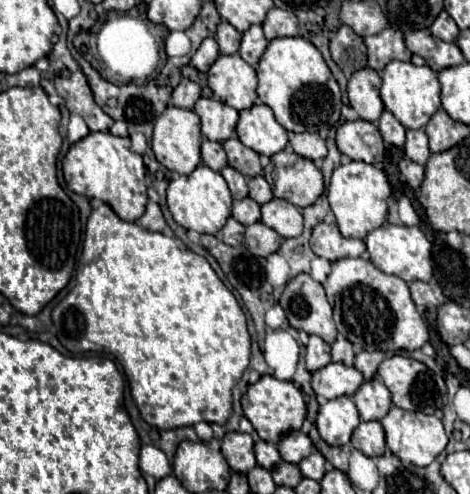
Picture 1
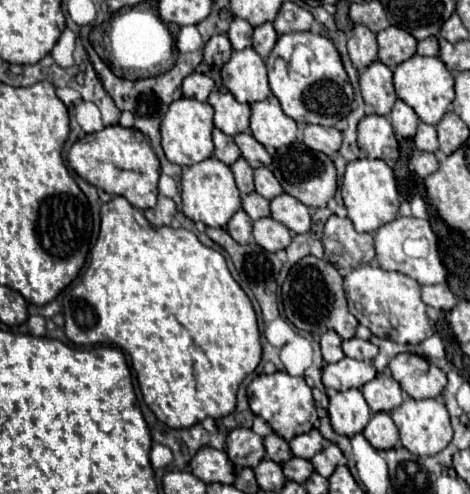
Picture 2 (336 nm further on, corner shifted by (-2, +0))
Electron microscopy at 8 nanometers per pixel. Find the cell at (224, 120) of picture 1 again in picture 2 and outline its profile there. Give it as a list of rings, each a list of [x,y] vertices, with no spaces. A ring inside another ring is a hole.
[[[214,90],[208,98],[214,108],[214,126],[228,136],[246,132],[250,126],[250,106],[240,104],[230,92]]]

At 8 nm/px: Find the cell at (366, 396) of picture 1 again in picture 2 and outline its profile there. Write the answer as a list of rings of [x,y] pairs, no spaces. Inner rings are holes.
[[[386,372],[376,374],[374,380],[364,384],[362,394],[368,406],[372,408],[372,412],[392,412],[404,402],[400,384]]]

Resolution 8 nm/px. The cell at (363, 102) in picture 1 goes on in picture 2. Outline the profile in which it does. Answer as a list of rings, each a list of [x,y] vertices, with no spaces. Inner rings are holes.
[[[382,62],[370,64],[360,74],[360,92],[364,102],[370,104],[376,114],[386,116],[398,98],[392,84],[392,70]]]

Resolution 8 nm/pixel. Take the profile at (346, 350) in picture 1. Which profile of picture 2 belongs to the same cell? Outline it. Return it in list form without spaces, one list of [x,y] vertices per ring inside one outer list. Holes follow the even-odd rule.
[[[350,338],[342,342],[342,350],[348,358],[356,358],[356,360],[364,360],[364,362],[372,362],[378,354],[378,346],[368,342],[368,340],[360,340],[360,338]]]

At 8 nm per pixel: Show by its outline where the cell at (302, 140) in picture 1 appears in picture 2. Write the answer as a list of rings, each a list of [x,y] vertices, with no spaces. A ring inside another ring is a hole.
[[[306,124],[304,126],[304,144],[316,152],[324,152],[324,154],[332,156],[334,152],[338,152],[338,148],[342,144],[342,134],[336,128]]]

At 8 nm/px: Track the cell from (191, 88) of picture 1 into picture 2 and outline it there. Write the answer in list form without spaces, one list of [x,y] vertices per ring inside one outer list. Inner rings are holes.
[[[198,72],[190,74],[182,84],[184,96],[186,98],[196,98],[200,102],[208,100],[208,94],[212,92],[212,88],[214,88],[214,80],[208,78],[206,74],[198,74]]]

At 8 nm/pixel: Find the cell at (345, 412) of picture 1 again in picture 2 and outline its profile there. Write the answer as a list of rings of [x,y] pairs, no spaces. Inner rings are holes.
[[[358,388],[336,392],[330,398],[328,414],[332,428],[344,436],[354,436],[362,432],[370,420],[370,408]]]

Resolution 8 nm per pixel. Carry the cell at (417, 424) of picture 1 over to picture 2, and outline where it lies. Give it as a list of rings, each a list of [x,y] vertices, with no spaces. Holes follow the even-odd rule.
[[[408,398],[398,408],[394,408],[390,412],[390,416],[392,416],[392,420],[396,422],[396,426],[400,430],[400,442],[404,444],[404,448],[408,448],[416,456],[438,454],[452,440],[452,426],[450,426],[448,410],[446,410],[444,402],[438,402],[434,398],[430,398],[430,400]]]

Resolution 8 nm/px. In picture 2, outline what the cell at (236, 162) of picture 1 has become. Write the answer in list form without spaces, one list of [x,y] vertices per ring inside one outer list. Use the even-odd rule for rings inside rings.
[[[240,132],[234,136],[240,152],[242,152],[242,158],[246,158],[246,162],[252,166],[252,168],[260,168],[260,166],[270,166],[272,158],[270,154],[266,152],[266,148],[250,134],[250,132]]]

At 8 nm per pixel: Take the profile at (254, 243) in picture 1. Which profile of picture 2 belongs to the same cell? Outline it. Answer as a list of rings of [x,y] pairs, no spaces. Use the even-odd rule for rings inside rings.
[[[270,216],[260,218],[260,220],[254,222],[252,236],[254,236],[256,244],[260,244],[268,252],[278,252],[278,250],[286,248],[292,242],[290,230],[284,224],[272,220]]]

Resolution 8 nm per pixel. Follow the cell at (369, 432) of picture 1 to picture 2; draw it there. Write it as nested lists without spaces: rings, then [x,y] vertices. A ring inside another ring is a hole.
[[[376,412],[362,434],[376,450],[394,448],[398,442],[398,428],[388,412]]]

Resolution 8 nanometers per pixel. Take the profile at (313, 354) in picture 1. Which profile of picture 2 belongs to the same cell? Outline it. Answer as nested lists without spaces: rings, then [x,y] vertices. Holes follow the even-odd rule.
[[[328,330],[322,338],[320,338],[320,344],[322,344],[322,356],[326,362],[338,362],[344,358],[344,352],[342,352],[342,338],[334,332],[334,330]]]

